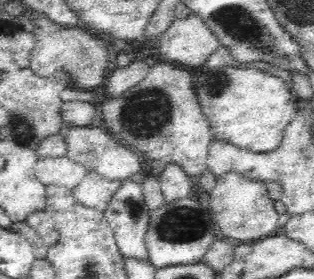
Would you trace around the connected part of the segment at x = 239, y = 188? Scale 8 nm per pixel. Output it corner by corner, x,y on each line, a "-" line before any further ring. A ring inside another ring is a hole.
225,173
215,179
211,197
205,199
205,203
211,207
215,221
225,237
233,237
237,243
243,241
257,241
279,231
279,213
275,211
275,201
271,201
267,183
247,179
239,173

